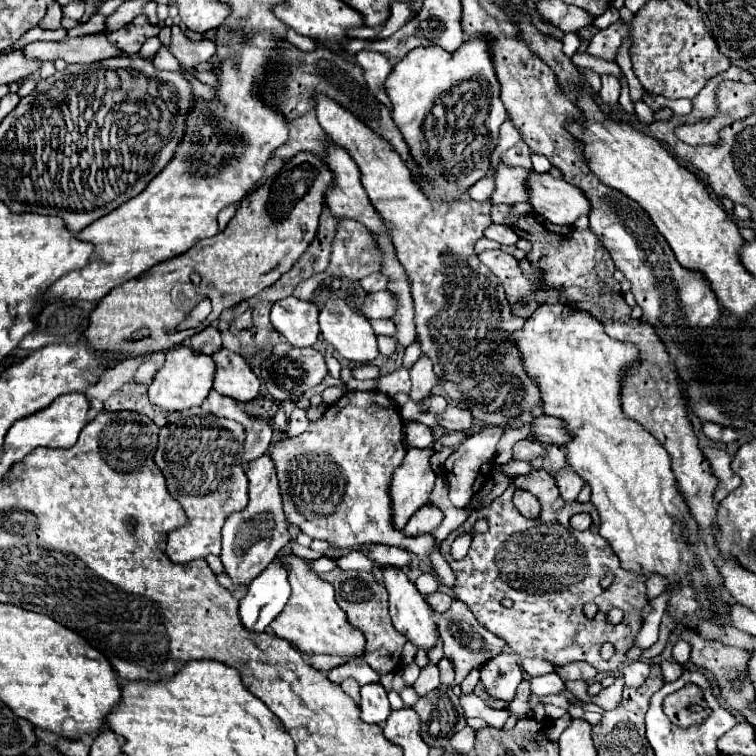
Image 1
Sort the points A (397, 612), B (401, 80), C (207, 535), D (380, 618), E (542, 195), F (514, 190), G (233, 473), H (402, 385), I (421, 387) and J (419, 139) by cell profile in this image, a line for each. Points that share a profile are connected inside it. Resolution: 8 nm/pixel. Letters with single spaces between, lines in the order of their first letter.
A
B J
C G
D
E
F
H
I

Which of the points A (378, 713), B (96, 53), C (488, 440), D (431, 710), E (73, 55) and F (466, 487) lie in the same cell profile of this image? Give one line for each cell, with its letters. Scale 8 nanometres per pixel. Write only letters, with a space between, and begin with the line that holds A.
A
B E
C F
D

